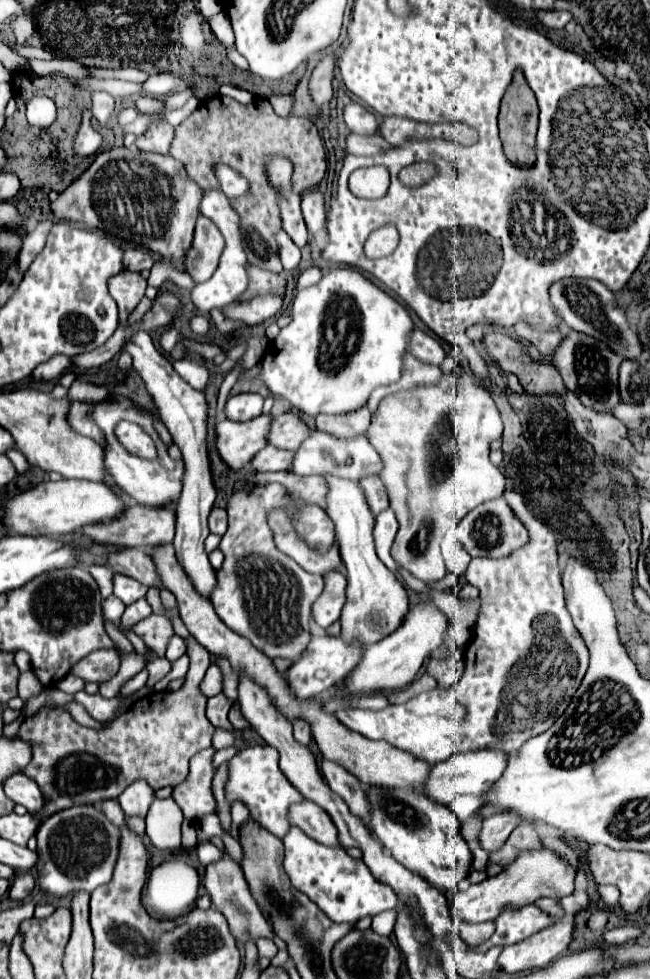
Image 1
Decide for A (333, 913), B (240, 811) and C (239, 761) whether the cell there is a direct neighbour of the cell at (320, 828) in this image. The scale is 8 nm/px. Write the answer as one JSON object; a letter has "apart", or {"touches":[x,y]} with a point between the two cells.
{"A":{"touches":[314,838]},"B":"apart","C":{"touches":[287,811]}}

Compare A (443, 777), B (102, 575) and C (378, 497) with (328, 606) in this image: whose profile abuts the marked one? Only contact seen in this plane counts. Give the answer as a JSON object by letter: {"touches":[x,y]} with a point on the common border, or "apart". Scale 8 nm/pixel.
{"A":"apart","B":"apart","C":"apart"}

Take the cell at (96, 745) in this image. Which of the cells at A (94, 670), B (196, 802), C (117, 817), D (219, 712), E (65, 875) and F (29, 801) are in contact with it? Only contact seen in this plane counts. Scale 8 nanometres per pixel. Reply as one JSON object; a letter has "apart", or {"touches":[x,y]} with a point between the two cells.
{"A":"apart","B":{"touches":[189,765]},"C":{"touches":[107,800]},"D":{"touches":[207,716]},"E":{"touches":[68,807]},"F":{"touches":[38,788]}}

